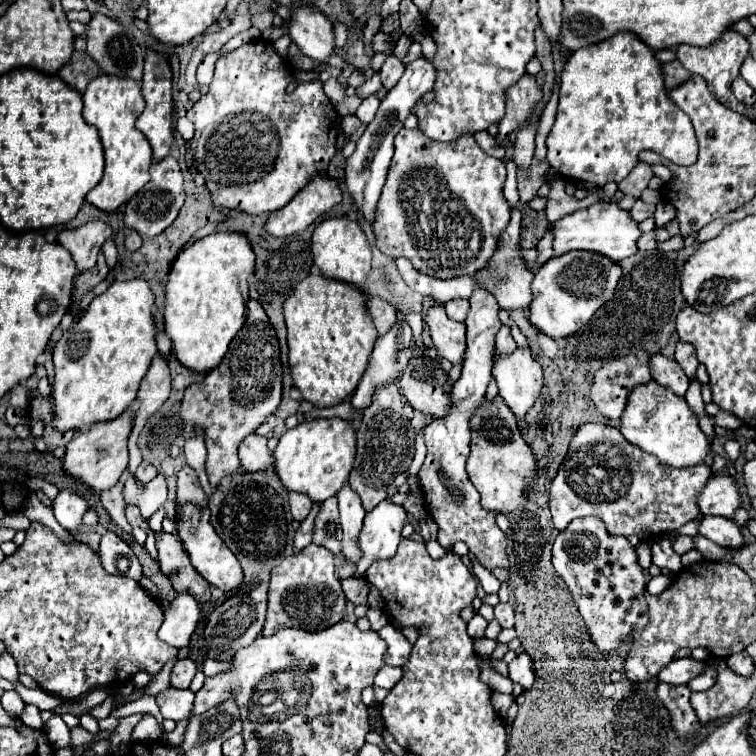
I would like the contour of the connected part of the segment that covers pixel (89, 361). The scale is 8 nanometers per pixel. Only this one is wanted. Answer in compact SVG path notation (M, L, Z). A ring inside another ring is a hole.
M143 278L113 282L75 324L75 340L57 340L53 348L53 428L57 432L83 430L95 422L107 422L123 414L135 400L139 384L157 354L151 306L155 302Z

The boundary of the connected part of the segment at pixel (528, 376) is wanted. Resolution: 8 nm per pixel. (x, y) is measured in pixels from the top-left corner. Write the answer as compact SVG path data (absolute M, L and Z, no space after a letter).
M515 348L513 354L493 354L493 378L499 396L515 416L525 416L543 388L543 372L529 348Z

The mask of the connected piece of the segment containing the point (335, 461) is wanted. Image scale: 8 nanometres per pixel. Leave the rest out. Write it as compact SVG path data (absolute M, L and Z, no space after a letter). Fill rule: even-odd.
M341 418L301 422L281 436L273 458L275 474L279 476L283 488L307 494L313 502L323 502L335 496L349 478L355 460L355 430Z

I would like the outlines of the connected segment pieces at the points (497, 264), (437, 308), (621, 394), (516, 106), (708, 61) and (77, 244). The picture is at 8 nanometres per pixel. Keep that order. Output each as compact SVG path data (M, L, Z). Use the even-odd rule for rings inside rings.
M519 208L511 210L511 220L507 224L507 230L503 230L503 234L499 234L499 246L495 248L495 254L491 256L491 262L487 262L487 270L479 270L479 274L475 274L475 282L477 286L483 286L485 290L491 290L495 294L497 304L503 310L515 310L515 308L523 308L527 310L531 304L531 280L533 280L533 270L527 268L523 264L521 248L519 248L519 224L521 220L521 212Z
M435 302L423 314L423 320L429 326L431 340L437 354L453 364L461 364L465 352L465 324L449 320L443 304L439 302Z
M635 352L611 362L605 362L593 376L591 382L591 400L599 414L603 414L609 420L619 420L629 392L645 384L651 378L649 366L647 366L649 352Z
M525 74L515 86L507 88L507 112L499 120L499 138L503 142L509 142L509 134L519 130L519 126L531 118L531 110L541 102L541 96L543 92L531 74Z
M727 30L727 34L719 38L719 42L713 42L711 46L705 48L683 44L675 50L677 60L691 74L703 76L707 84L711 84L719 72L729 72L731 78L739 76L739 68L747 52L749 52L749 42L735 30Z
M87 222L81 228L75 230L63 230L59 232L57 240L63 248L67 248L77 264L77 270L91 270L97 262L97 254L101 250L101 244L111 236L111 228L103 222Z

